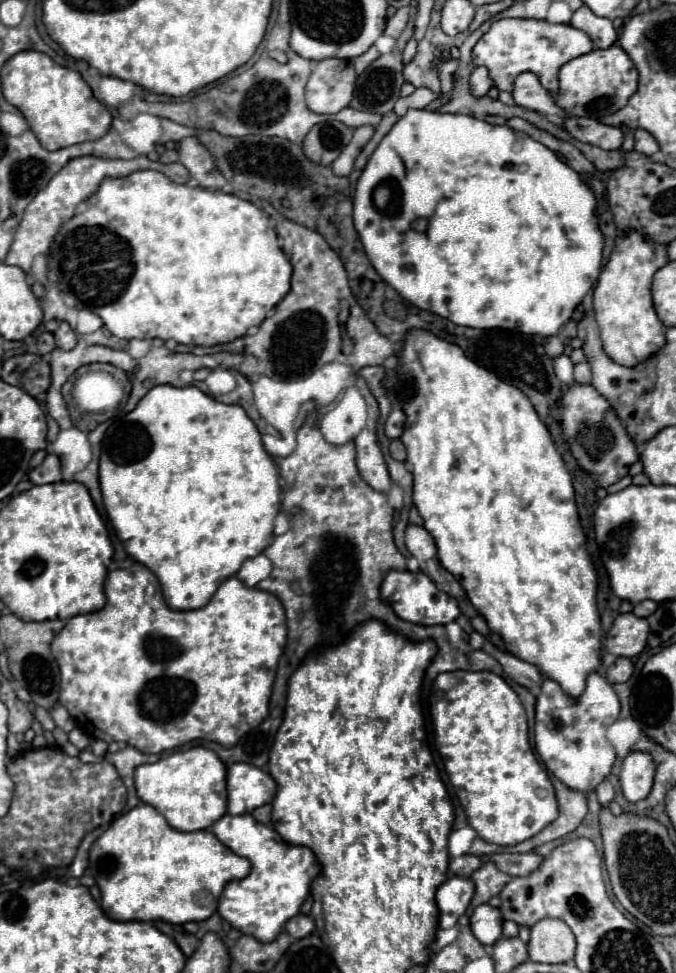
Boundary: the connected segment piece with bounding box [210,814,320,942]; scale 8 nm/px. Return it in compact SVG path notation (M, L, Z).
M224 814L210 830L234 854L248 858L252 864L252 872L246 878L232 880L224 886L218 904L220 916L242 934L254 936L260 942L272 942L282 932L284 924L298 914L310 892L312 878L320 872L314 852L306 846L292 846L284 842L272 826L256 822L252 814Z

